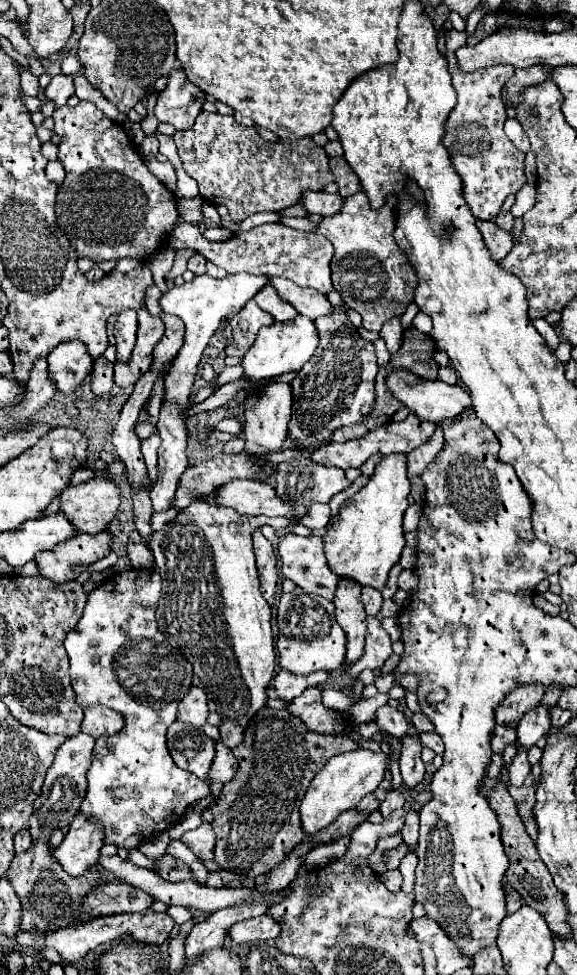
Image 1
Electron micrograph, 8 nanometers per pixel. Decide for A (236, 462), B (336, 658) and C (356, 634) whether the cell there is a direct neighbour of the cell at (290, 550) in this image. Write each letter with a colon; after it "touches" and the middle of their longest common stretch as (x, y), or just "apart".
A: apart
B: touches (314, 594)
C: touches (335, 589)

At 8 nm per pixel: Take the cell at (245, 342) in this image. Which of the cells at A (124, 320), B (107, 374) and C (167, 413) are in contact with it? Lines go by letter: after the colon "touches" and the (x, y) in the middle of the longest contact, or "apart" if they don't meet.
A: apart
B: apart
C: touches (240, 309)

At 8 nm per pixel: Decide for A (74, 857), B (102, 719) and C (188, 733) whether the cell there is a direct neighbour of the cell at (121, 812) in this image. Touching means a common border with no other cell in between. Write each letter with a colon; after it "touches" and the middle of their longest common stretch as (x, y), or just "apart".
A: touches (98, 822)
B: touches (111, 709)
C: touches (173, 758)

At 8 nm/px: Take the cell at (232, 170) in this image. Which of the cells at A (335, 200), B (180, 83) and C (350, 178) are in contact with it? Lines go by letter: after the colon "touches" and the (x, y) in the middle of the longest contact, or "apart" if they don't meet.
A: touches (310, 190)
B: touches (192, 125)
C: touches (331, 170)

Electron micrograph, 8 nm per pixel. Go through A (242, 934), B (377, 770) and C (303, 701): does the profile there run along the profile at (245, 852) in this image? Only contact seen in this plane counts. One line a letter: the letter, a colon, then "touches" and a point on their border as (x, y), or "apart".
A: apart
B: touches (312, 779)
C: touches (309, 728)

